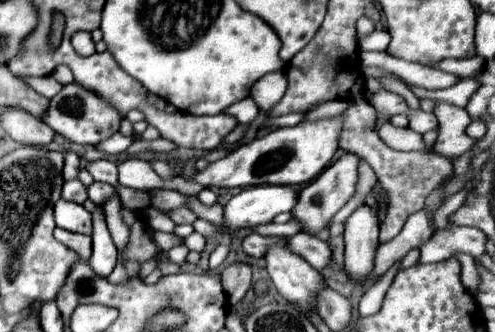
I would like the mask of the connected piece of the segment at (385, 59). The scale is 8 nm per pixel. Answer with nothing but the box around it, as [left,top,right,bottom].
[358,52,460,90]

